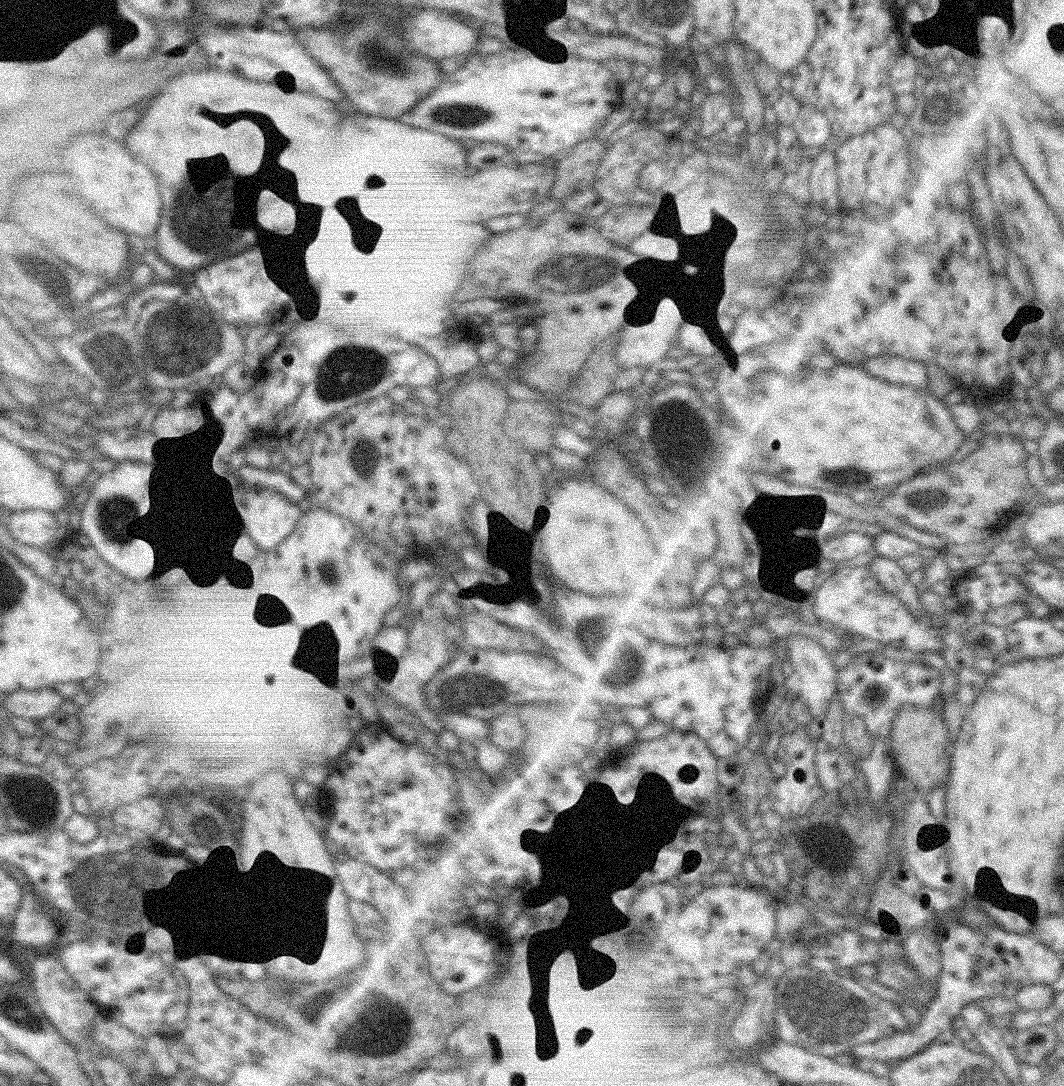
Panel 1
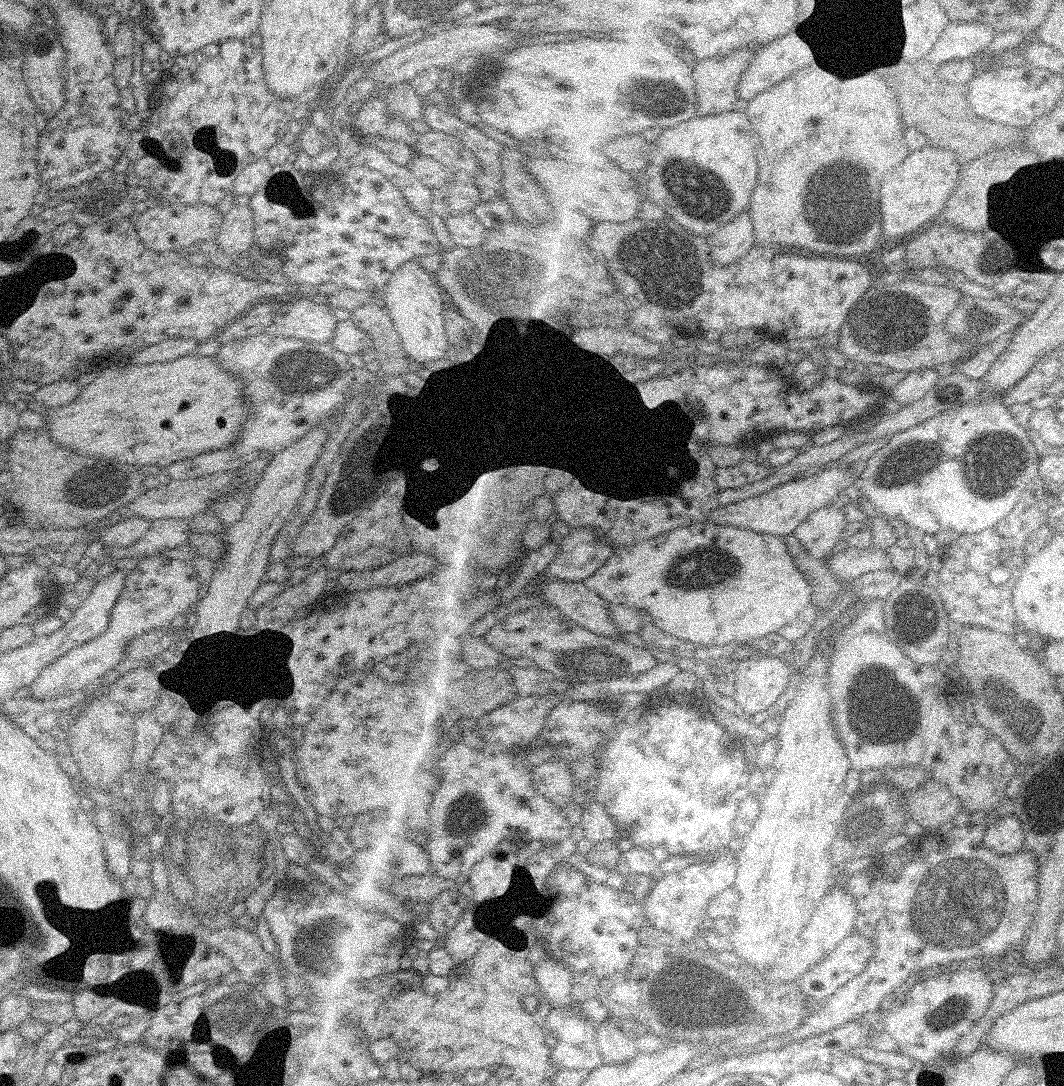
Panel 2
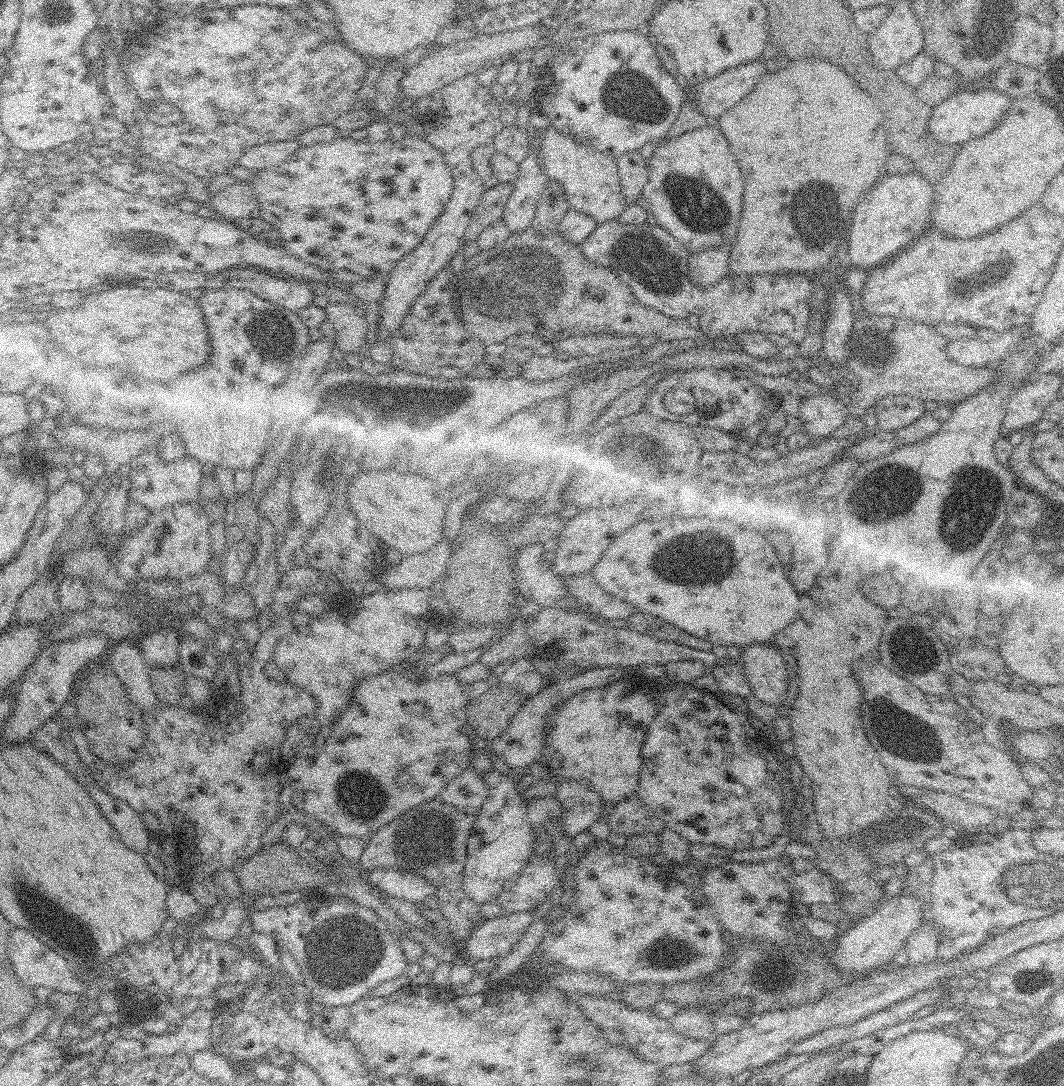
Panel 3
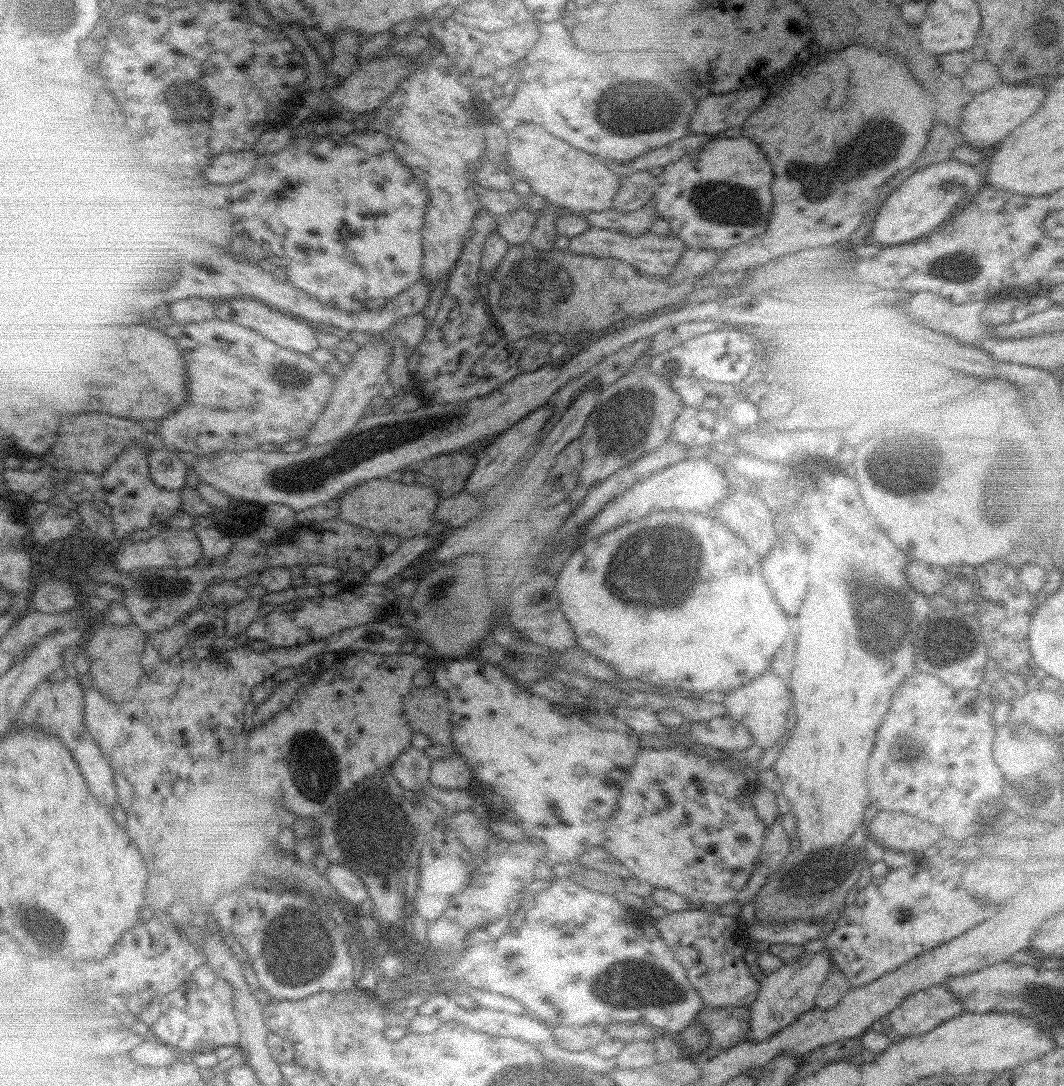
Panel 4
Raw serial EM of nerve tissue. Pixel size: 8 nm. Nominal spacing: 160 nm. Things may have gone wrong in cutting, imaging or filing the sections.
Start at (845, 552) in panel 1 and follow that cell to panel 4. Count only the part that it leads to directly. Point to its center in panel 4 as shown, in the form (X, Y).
(139, 504)

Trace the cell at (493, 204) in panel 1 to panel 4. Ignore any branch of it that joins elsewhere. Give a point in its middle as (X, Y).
(572, 180)

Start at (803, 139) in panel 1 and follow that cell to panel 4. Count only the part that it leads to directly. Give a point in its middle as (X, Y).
(230, 168)

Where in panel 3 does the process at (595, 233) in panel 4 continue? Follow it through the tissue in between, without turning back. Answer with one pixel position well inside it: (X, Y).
(656, 265)

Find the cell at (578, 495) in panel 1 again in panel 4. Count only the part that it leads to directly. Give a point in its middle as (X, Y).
(392, 509)

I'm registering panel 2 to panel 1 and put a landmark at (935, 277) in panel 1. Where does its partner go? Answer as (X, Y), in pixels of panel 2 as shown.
(111, 294)

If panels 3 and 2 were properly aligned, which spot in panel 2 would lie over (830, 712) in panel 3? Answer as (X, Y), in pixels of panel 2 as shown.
(815, 698)

